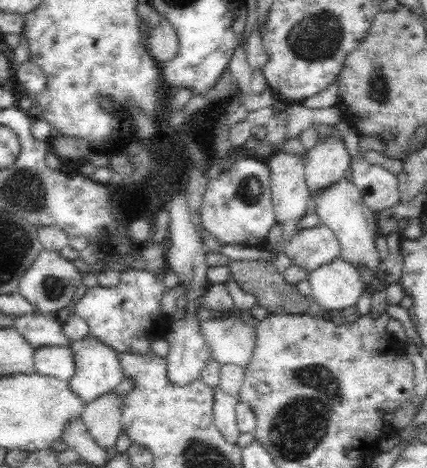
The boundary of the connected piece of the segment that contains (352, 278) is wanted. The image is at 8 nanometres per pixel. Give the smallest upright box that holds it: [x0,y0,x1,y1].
[308,258,363,311]

